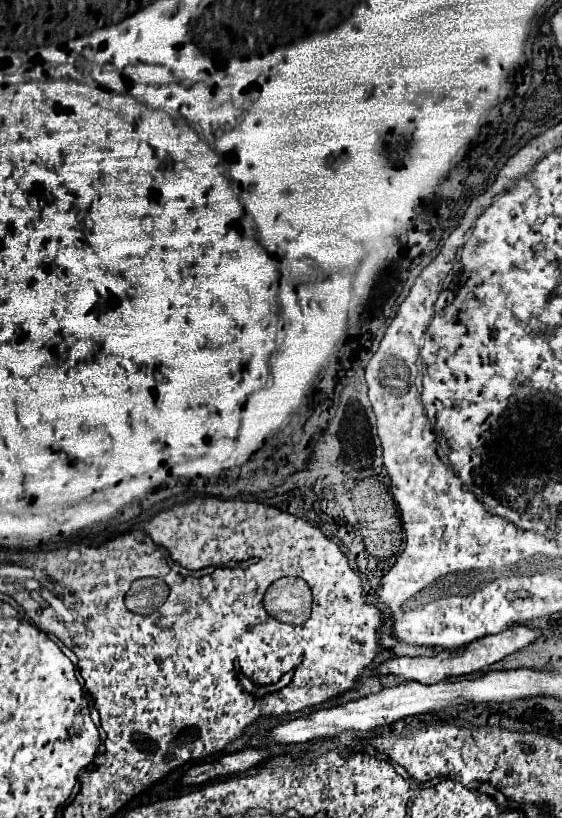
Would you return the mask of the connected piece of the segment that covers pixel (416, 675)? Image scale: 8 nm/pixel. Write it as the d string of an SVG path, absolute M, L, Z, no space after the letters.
M516 624L516 626L506 628L504 632L500 632L496 636L484 636L484 638L480 638L480 640L476 640L476 642L472 642L460 650L444 650L444 652L436 654L434 658L390 658L390 660L376 666L376 674L378 676L398 676L398 678L404 678L408 682L416 680L420 684L436 684L436 682L442 682L444 678L458 678L458 676L466 676L466 674L484 670L490 664L502 660L504 656L528 646L538 636L540 636L538 630Z

